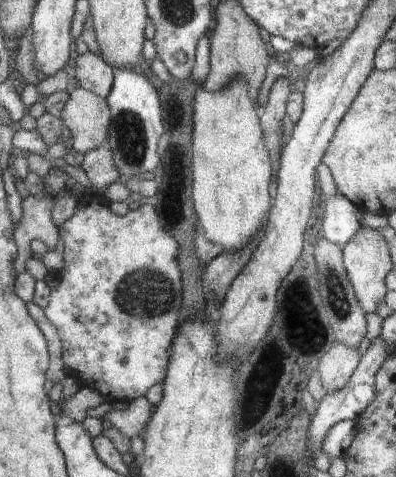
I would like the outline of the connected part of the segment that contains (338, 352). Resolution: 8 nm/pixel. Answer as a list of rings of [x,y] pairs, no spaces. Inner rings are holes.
[[[335,340],[333,348],[322,357],[320,380],[327,393],[335,392],[349,380],[360,361],[358,349]]]

